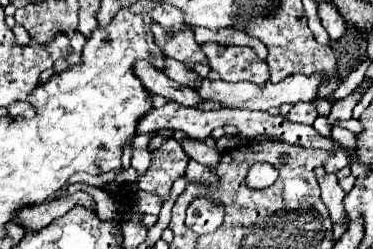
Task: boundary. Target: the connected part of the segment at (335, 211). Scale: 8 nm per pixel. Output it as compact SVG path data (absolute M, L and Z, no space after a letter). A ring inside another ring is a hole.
M317 168L317 170L315 170L315 176L317 176L319 188L321 188L321 200L323 200L323 204L325 204L327 210L329 210L331 222L345 226L345 218L347 218L345 208L343 208L345 192L343 192L343 188L339 186L337 176L325 172L323 168Z

